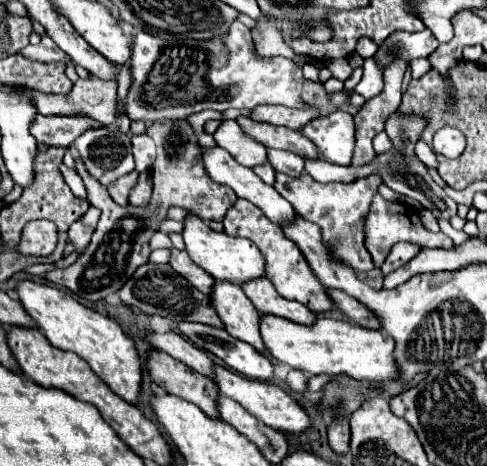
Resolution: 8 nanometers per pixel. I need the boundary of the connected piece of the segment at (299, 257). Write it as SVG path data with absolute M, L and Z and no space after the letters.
M238 199L228 209L222 223L224 223L224 231L228 235L246 237L262 251L262 255L266 259L264 275L274 283L274 287L278 289L278 293L282 297L300 301L302 305L306 305L310 311L316 311L316 313L324 313L334 307L332 301L328 301L324 285L316 279L316 275L312 273L312 269L306 263L300 249L282 233L282 229L276 223L272 223L272 221L268 221L268 217L264 217L264 213L260 213L260 209L256 209L256 205L252 205L248 199Z

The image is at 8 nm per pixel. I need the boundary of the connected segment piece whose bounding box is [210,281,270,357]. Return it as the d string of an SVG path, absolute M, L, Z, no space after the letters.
M214 281L210 289L210 305L214 307L214 311L224 323L224 329L232 337L238 337L240 341L254 345L260 353L270 357L262 345L258 331L260 313L244 295L240 285L232 285L230 281Z

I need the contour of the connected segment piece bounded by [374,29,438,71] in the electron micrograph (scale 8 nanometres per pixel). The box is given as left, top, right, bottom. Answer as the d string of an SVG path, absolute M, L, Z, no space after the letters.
M430 29L418 31L418 33L408 33L408 31L396 31L392 37L386 37L384 43L378 47L374 59L384 71L388 63L394 63L396 59L412 61L416 57L428 57L436 49L438 41L430 33Z

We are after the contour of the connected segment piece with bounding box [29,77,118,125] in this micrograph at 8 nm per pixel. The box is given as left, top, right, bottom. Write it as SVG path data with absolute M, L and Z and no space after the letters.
M98 77L78 79L70 95L46 95L29 90L38 113L42 115L76 115L84 113L102 125L112 125L118 119L116 81L100 81Z

